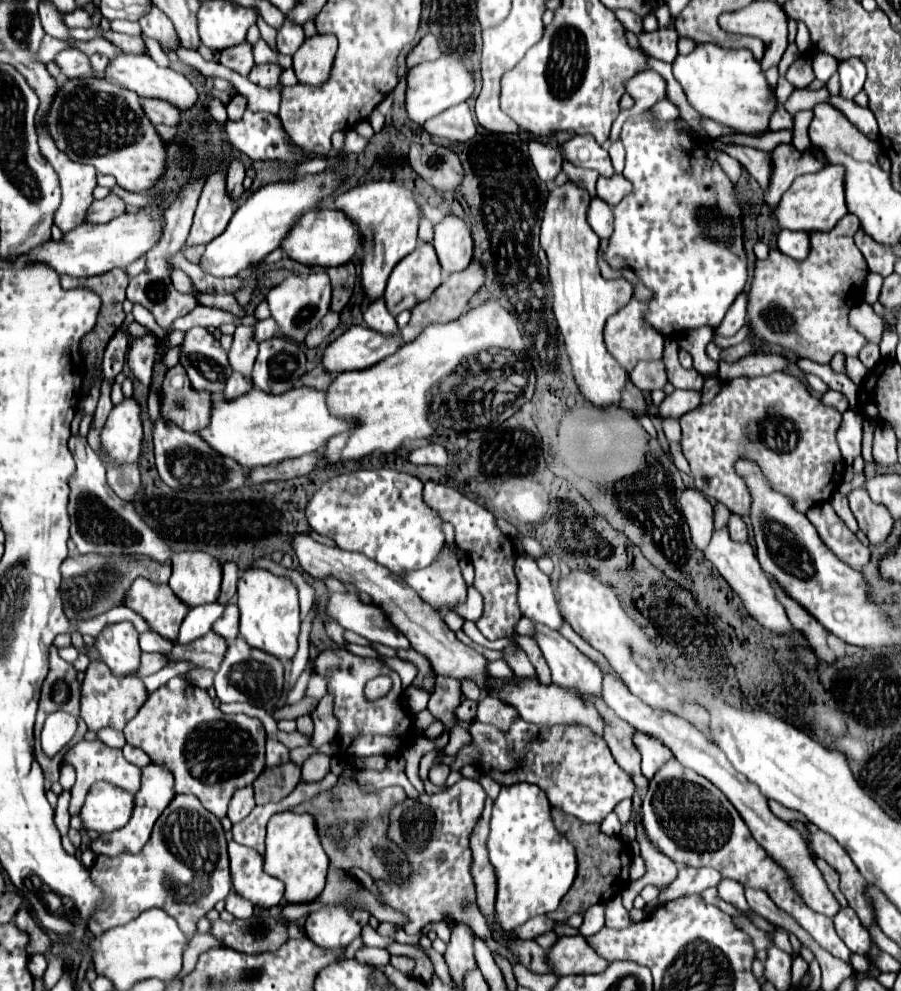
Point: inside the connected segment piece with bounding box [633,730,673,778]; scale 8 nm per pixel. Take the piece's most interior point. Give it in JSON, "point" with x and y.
{"point":[654,753]}

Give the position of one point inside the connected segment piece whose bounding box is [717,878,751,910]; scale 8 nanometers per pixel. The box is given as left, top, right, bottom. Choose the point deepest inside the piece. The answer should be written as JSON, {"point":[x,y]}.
{"point":[731,891]}

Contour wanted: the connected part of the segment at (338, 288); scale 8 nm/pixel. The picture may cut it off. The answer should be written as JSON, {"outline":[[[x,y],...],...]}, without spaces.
{"outline":[[[347,262],[343,266],[335,266],[329,268],[327,274],[331,276],[331,284],[333,284],[333,300],[331,300],[331,310],[341,312],[345,308],[345,304],[349,302],[351,294],[353,294],[353,286],[357,280],[355,274],[355,264]]]}

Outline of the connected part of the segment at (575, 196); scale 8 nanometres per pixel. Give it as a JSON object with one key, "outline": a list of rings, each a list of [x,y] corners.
{"outline":[[[567,180],[549,192],[541,222],[541,248],[549,258],[549,280],[553,286],[553,310],[559,330],[565,338],[567,354],[573,364],[573,376],[583,396],[599,406],[617,404],[627,382],[627,372],[607,352],[603,342],[603,326],[609,316],[625,308],[633,296],[633,286],[625,278],[605,280],[599,272],[599,238],[587,222],[591,196],[585,188]]]}

